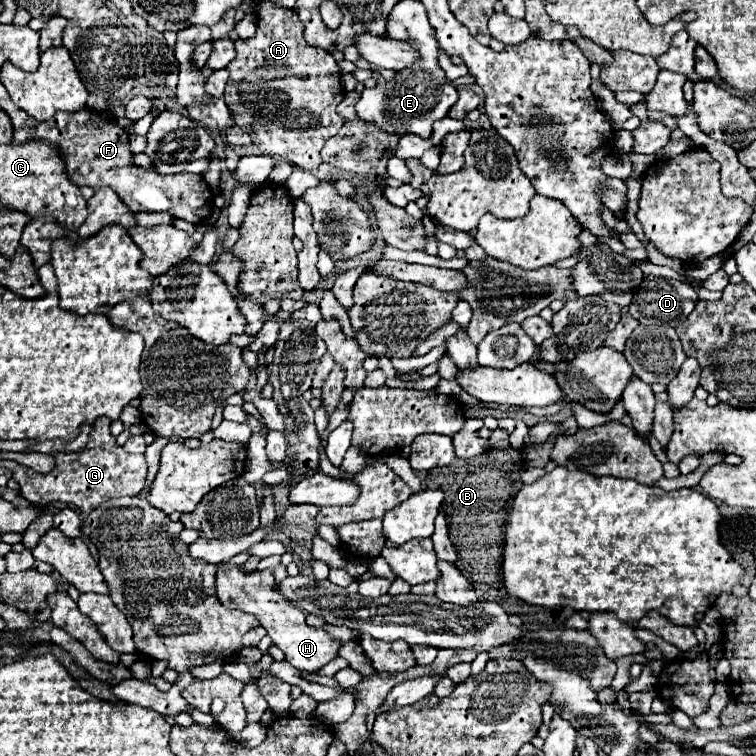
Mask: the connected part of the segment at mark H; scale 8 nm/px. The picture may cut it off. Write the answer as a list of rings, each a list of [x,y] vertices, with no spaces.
[[[217,564],[217,580],[215,580],[215,590],[217,598],[223,606],[231,610],[243,610],[249,614],[255,614],[257,620],[261,620],[261,626],[267,630],[271,636],[273,644],[279,646],[285,654],[285,660],[295,666],[297,670],[303,672],[315,672],[327,662],[331,662],[337,656],[339,644],[323,630],[323,628],[313,628],[305,622],[305,612],[299,610],[293,602],[287,602],[275,586],[287,576],[283,566],[269,568],[269,570],[253,570],[247,572],[243,566],[223,566]]]

